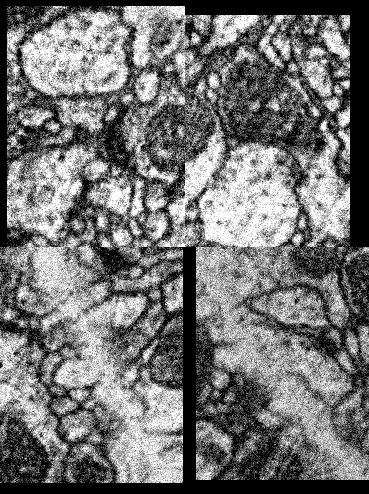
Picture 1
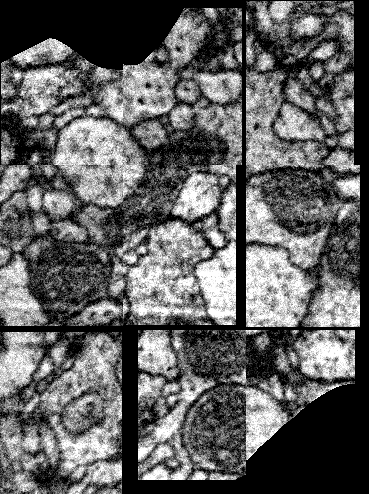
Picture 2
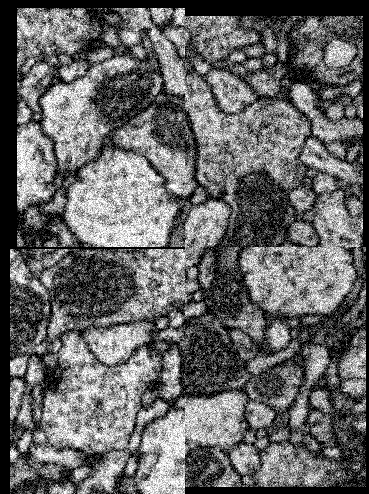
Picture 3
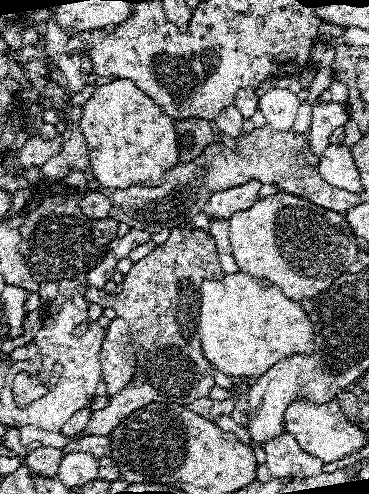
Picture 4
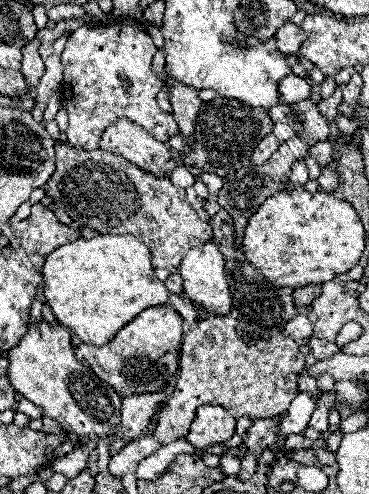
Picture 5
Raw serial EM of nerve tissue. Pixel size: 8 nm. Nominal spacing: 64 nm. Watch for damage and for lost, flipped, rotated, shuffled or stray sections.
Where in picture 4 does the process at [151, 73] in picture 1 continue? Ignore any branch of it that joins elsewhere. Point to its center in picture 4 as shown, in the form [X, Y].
[95, 206]

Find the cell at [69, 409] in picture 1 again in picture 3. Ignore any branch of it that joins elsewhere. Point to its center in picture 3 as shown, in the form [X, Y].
[322, 184]

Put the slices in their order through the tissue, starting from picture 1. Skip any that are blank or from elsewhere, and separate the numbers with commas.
1, 4, 2, 3, 5

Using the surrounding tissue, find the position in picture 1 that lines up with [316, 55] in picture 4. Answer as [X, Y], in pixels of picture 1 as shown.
[21, 330]

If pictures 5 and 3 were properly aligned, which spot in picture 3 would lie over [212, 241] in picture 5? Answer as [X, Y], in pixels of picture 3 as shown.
[206, 250]

